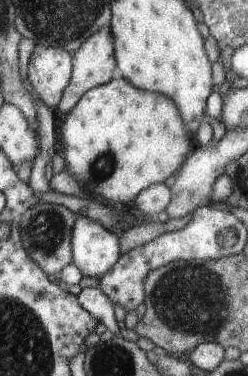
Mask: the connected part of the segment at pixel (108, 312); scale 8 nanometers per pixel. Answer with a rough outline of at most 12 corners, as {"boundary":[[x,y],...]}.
{"boundary":[[85,287],[80,304],[115,336],[114,305],[101,288]]}

